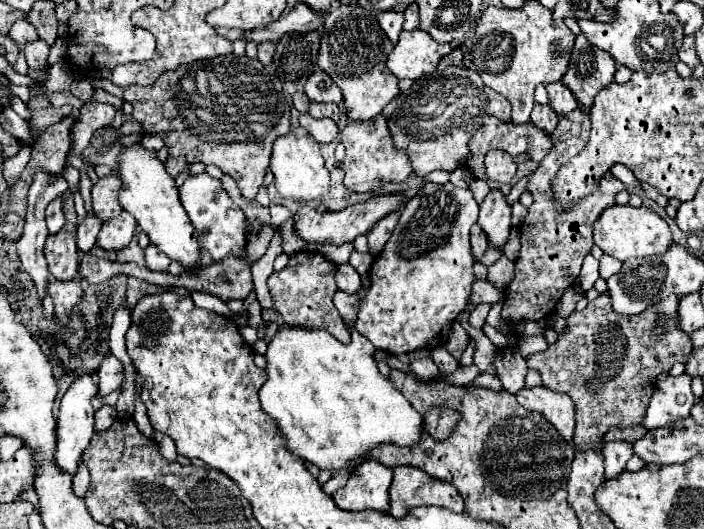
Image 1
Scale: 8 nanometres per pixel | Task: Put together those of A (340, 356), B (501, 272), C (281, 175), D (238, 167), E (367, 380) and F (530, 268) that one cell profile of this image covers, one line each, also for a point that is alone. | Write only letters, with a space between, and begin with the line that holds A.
A E
B
C
D
F

